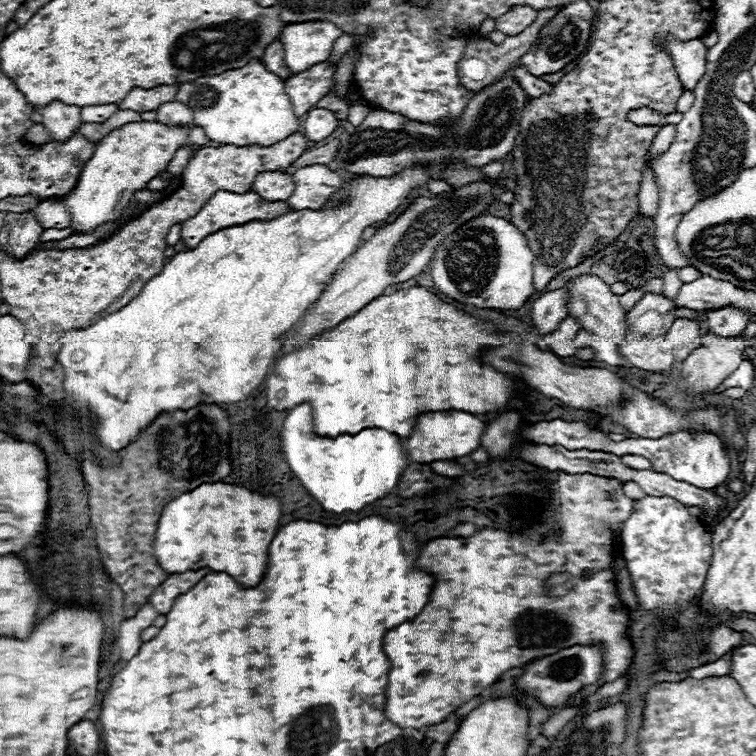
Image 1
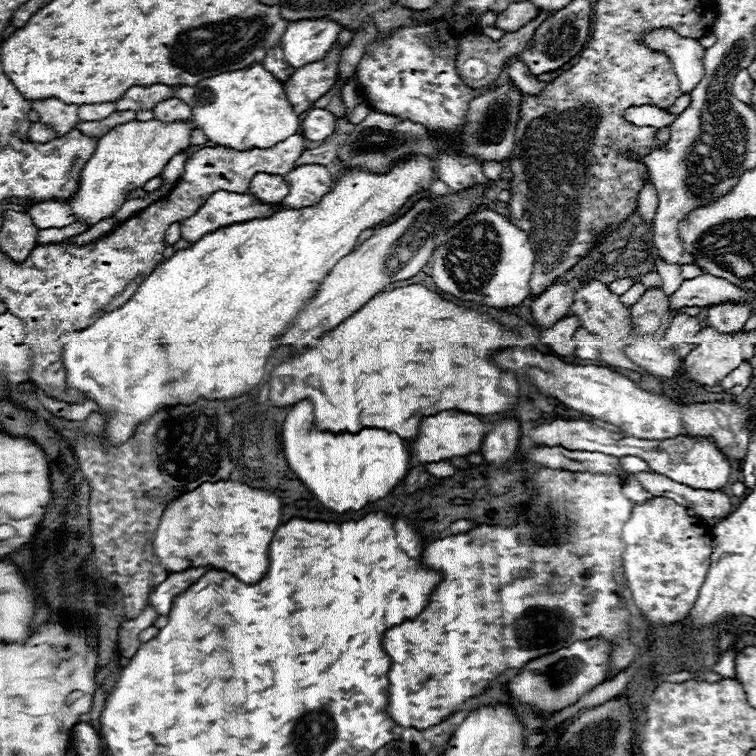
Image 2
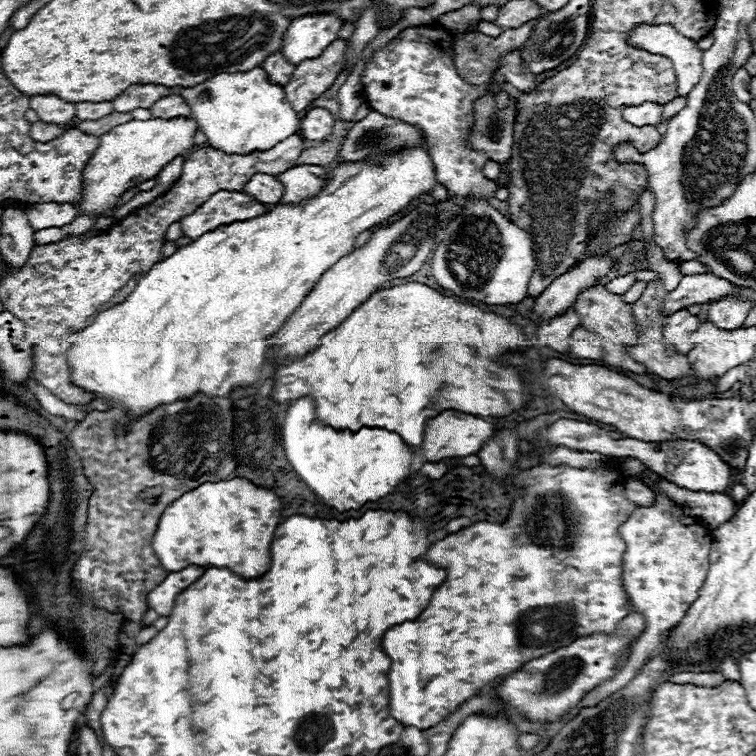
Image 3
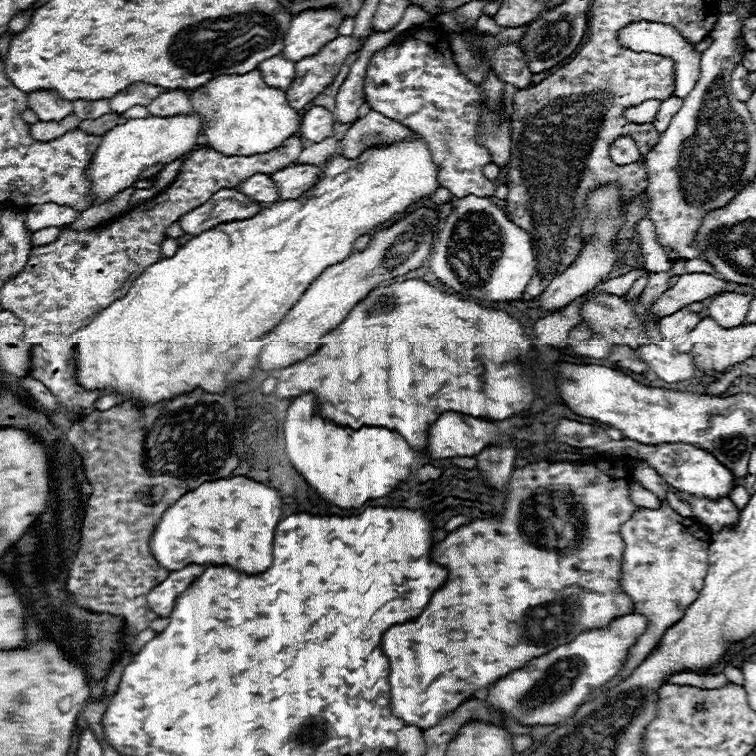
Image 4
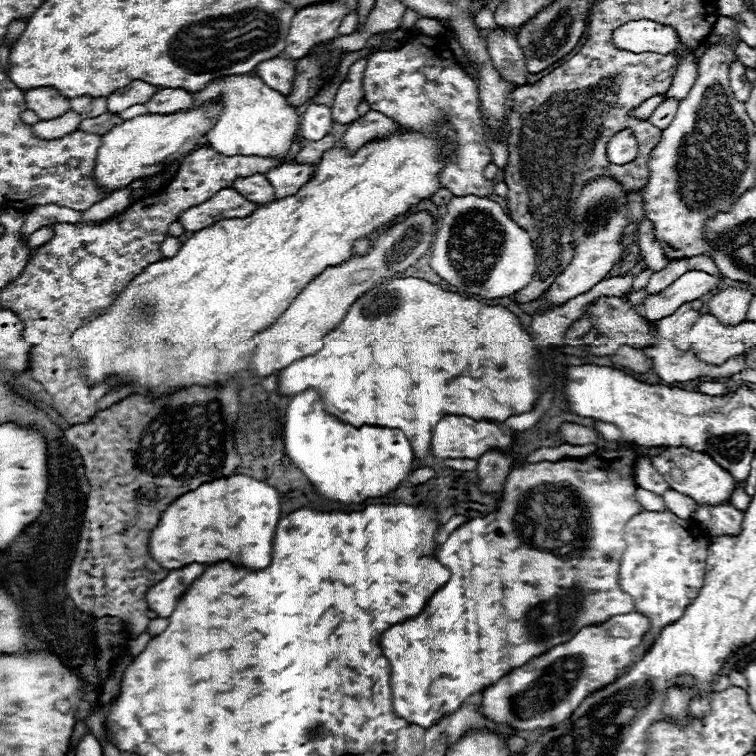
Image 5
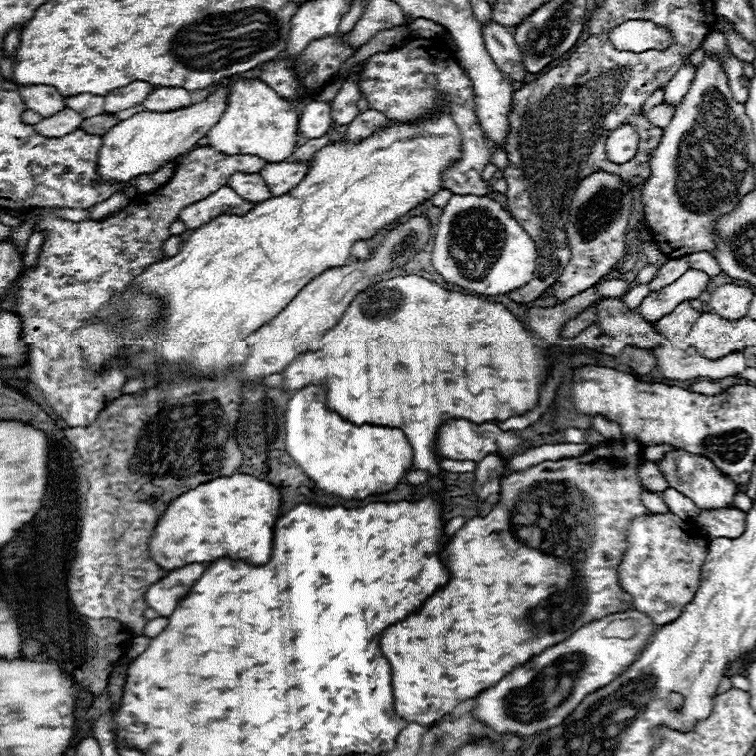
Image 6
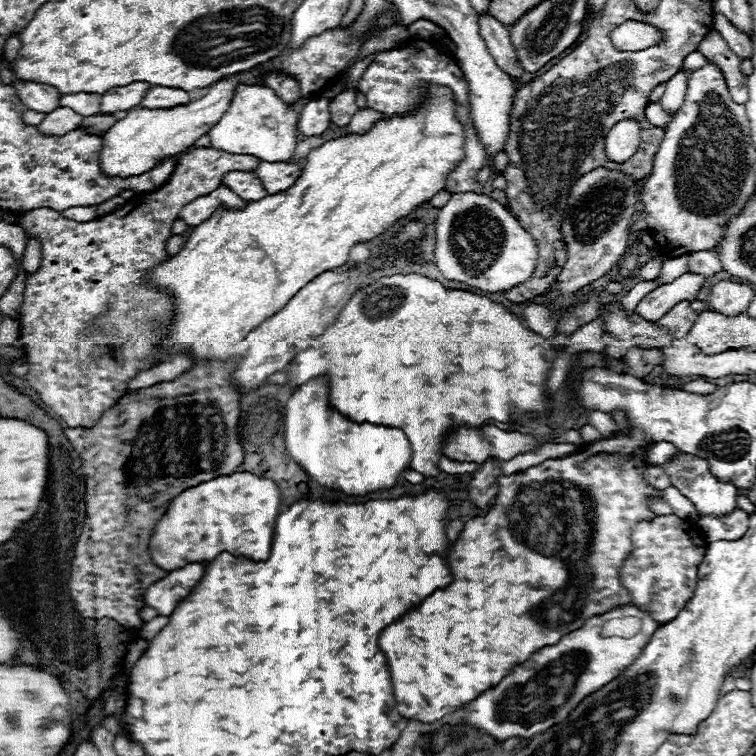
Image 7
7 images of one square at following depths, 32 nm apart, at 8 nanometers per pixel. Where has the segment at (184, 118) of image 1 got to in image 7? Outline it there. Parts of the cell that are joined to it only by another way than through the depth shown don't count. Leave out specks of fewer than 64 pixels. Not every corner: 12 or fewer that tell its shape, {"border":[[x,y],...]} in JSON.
{"border":[[152,86],[144,108],[176,108],[190,102],[186,90]]}

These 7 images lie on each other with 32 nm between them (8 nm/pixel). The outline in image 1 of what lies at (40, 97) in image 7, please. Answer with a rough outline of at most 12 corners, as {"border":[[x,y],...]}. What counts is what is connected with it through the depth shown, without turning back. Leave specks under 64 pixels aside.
{"border":[[78,106],[38,110],[48,142],[66,142],[82,124]]}

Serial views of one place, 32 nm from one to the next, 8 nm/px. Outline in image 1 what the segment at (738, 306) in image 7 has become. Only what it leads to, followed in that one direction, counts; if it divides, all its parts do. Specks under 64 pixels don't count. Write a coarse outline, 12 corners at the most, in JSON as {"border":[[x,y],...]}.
{"border":[[736,308],[708,312],[708,330],[736,338],[750,316]]}

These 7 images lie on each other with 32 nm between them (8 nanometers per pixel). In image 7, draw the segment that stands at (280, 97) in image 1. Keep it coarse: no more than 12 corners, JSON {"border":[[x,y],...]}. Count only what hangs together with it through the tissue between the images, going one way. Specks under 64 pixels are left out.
{"border":[[238,84],[210,146],[290,162],[298,114],[266,84]]}

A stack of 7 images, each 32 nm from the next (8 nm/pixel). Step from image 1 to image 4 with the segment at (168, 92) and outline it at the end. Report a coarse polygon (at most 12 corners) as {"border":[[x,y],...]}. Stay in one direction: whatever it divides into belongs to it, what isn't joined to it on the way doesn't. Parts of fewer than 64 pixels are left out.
{"border":[[130,84],[110,98],[112,112],[148,106],[166,88]]}

